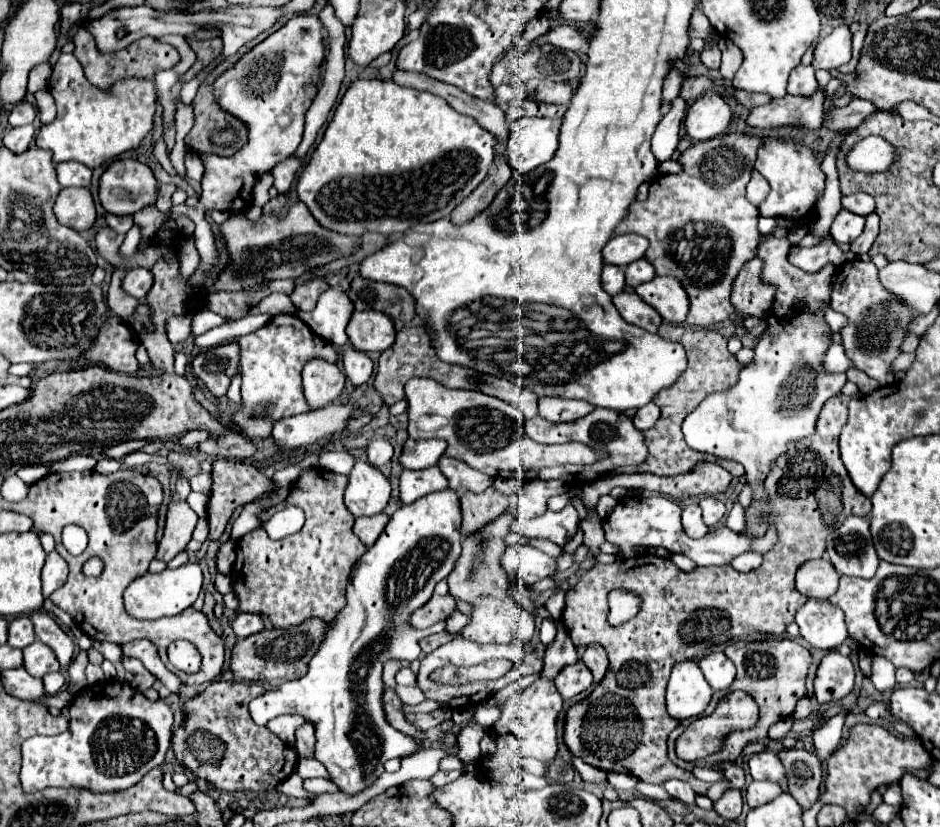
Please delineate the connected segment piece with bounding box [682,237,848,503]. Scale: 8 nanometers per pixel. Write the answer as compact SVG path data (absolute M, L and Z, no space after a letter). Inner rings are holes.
M775 237L758 247L758 257L764 263L762 281L776 287L776 295L766 317L768 327L754 349L752 365L740 371L734 387L708 395L682 423L688 447L742 463L752 499L762 503L770 501L764 481L774 459L784 455L790 443L814 435L816 419L826 399L834 397L848 381L846 373L828 373L822 367L822 355L832 345L832 329L824 319L822 307L830 303L836 265L828 263L818 273L806 273L788 261L790 247L787 238Z

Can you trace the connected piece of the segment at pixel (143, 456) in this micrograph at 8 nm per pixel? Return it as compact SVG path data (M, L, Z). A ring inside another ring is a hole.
M140 450L131 452L124 458L125 467L130 469L153 461L160 464L166 464L168 459L167 457L161 457L158 455L150 455Z

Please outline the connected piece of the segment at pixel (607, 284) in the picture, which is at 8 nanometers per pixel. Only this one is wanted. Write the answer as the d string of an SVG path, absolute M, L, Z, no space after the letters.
M604 265L602 271L602 287L610 293L610 295L618 295L626 289L624 283L624 269L622 267L614 267L614 265Z

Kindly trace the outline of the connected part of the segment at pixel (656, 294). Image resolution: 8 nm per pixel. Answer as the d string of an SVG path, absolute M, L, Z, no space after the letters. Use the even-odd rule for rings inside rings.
M654 277L634 289L648 305L652 305L660 317L668 323L684 323L688 315L688 295L680 281L674 277Z

